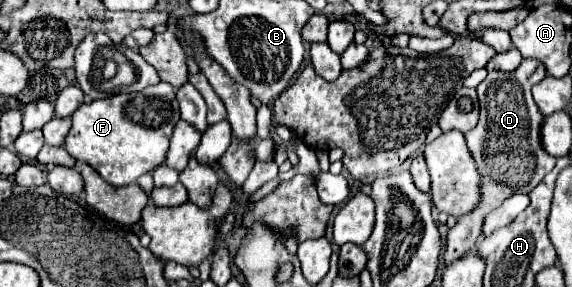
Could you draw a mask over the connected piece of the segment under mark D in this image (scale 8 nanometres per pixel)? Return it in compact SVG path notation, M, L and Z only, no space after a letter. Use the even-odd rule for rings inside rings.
M524 59L520 67L512 73L492 71L478 85L480 99L480 121L476 129L466 133L468 149L476 161L482 175L482 201L468 217L460 217L456 227L448 231L444 263L450 265L462 259L468 251L476 247L482 233L482 225L488 213L504 203L514 193L530 193L546 173L556 165L556 157L548 155L540 141L540 125L544 115L538 111L532 99L532 85L546 77L546 67L538 59Z

